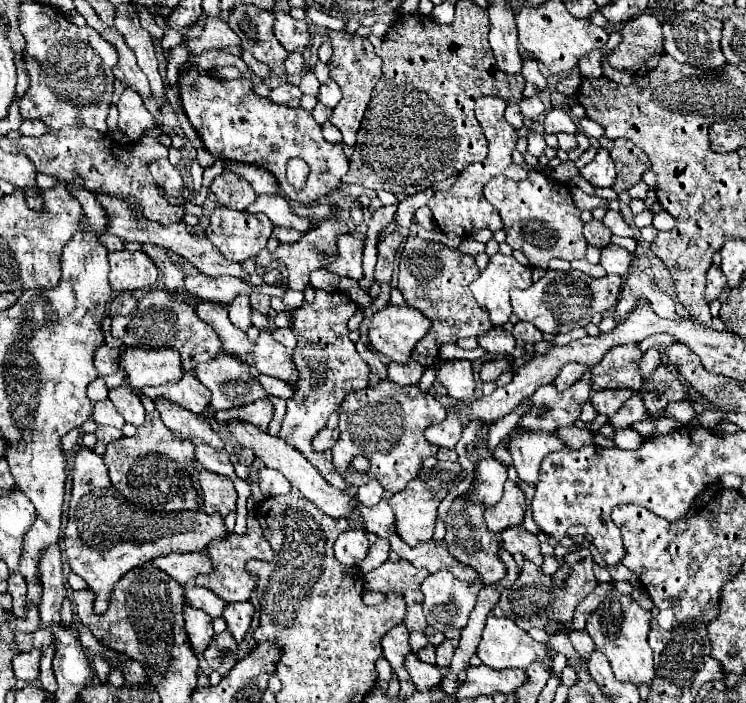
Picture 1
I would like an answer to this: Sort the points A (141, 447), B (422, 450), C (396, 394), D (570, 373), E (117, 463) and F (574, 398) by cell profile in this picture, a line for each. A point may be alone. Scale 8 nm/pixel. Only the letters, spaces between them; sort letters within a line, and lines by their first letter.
A E
B C
D
F

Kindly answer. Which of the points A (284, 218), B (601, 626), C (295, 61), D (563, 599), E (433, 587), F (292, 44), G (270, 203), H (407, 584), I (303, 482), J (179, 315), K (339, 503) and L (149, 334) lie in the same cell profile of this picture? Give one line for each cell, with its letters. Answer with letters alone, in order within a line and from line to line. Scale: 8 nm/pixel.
A G
B
C
D
E
F
H
I K
J L

